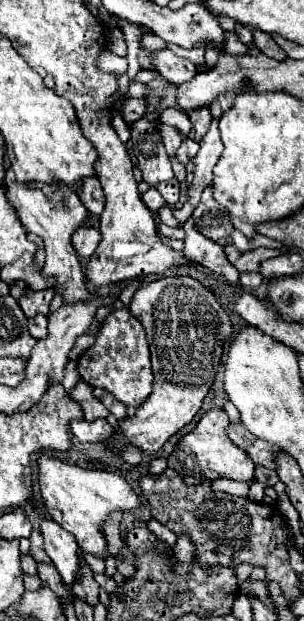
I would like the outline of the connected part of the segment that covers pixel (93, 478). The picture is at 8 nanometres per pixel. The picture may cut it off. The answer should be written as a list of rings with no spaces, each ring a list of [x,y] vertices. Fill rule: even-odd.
[[[42,456],[38,464],[40,464],[40,492],[46,502],[48,514],[64,530],[68,530],[78,540],[78,544],[82,544],[82,552],[94,554],[98,558],[110,558],[112,554],[106,542],[104,524],[116,510],[126,514],[142,506],[134,490],[126,484],[124,478],[112,472],[88,470],[48,456]]]

